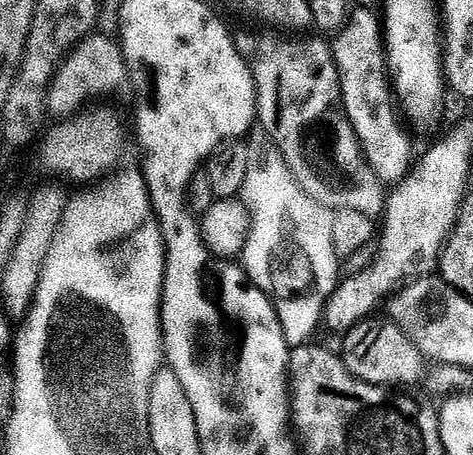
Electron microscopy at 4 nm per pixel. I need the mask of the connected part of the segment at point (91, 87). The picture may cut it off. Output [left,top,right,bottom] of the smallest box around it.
[47,35,127,119]

